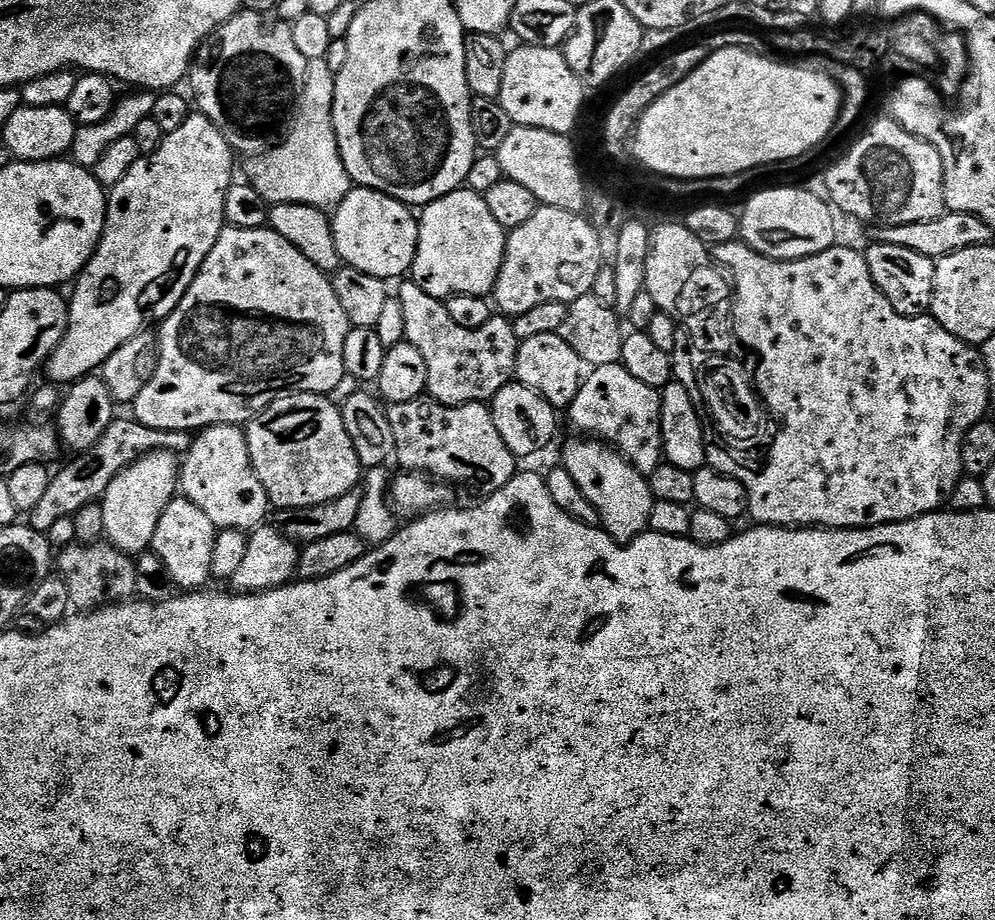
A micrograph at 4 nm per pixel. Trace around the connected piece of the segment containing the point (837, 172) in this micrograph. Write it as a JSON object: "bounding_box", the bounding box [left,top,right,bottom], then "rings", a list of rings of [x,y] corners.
{"bounding_box":[826,118,944,230],"rings":[[[891,118],[878,121],[858,140],[826,172],[826,196],[837,209],[864,224],[877,224],[880,230],[944,215],[944,171],[935,146],[911,136]]]}

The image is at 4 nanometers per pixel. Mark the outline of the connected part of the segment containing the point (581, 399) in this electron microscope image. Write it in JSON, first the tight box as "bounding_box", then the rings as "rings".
{"bounding_box":[566,363,664,476],"rings":[[[621,363],[592,368],[581,380],[578,394],[571,406],[567,408],[566,416],[572,419],[573,426],[580,431],[577,433],[587,434],[615,448],[644,476],[649,476],[664,460],[664,439],[660,425],[660,392],[638,382],[638,378],[631,376],[630,370],[626,370]]]}

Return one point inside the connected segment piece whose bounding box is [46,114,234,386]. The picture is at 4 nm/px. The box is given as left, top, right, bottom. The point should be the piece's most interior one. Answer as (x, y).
(162, 220)

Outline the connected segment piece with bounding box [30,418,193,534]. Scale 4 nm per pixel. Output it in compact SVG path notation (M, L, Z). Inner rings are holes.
M132 418L113 420L111 426L106 430L106 434L102 434L102 438L98 438L98 442L90 451L77 455L72 459L74 461L66 465L60 473L57 471L53 475L46 494L30 513L30 527L35 532L47 534L50 526L54 526L54 522L59 522L62 518L74 518L91 504L100 504L110 482L114 482L114 478L131 467L136 460L141 460L149 452L183 454L191 447L192 442L193 437L187 432L150 430L146 426L137 424Z

